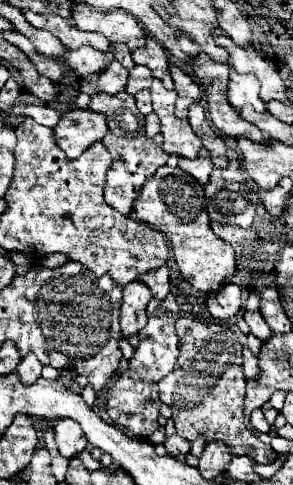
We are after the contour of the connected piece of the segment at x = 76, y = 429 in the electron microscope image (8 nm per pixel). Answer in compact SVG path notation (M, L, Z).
M59 419L57 421L55 441L57 441L59 453L65 459L73 459L77 453L81 453L87 447L87 439L83 435L83 429L73 419Z

